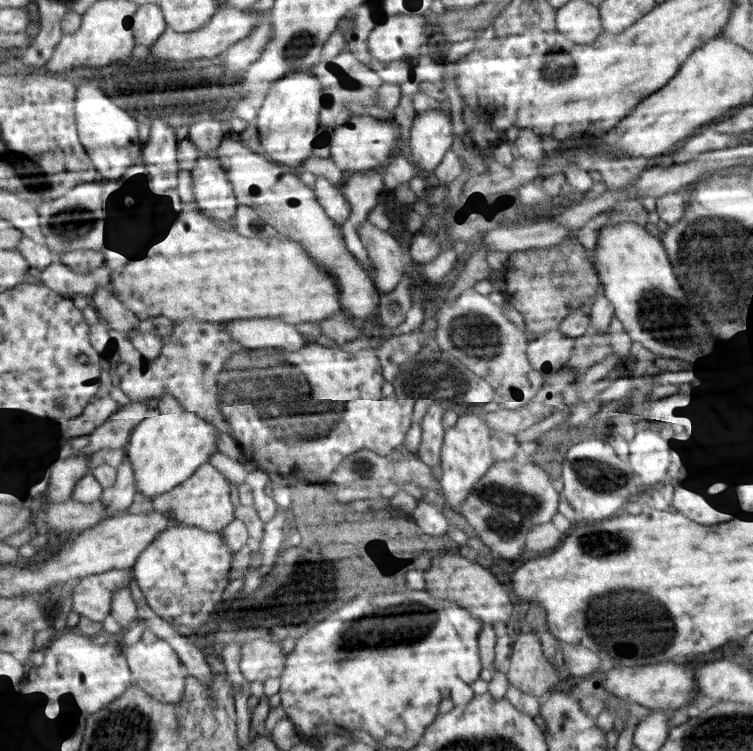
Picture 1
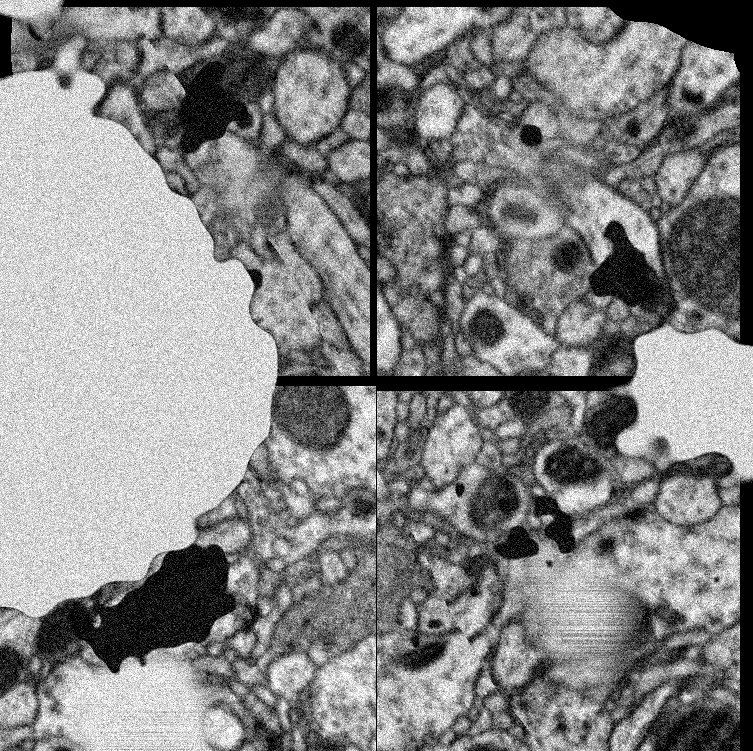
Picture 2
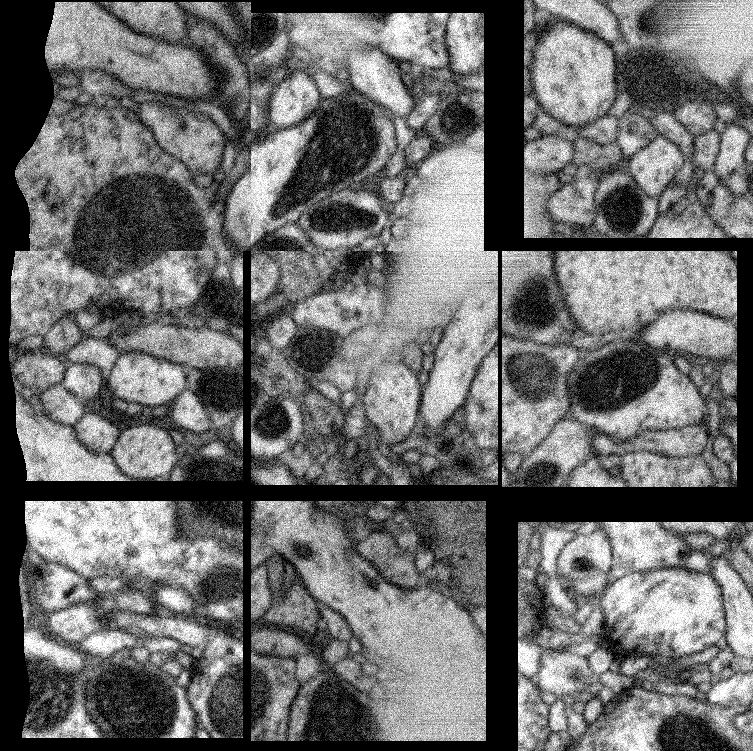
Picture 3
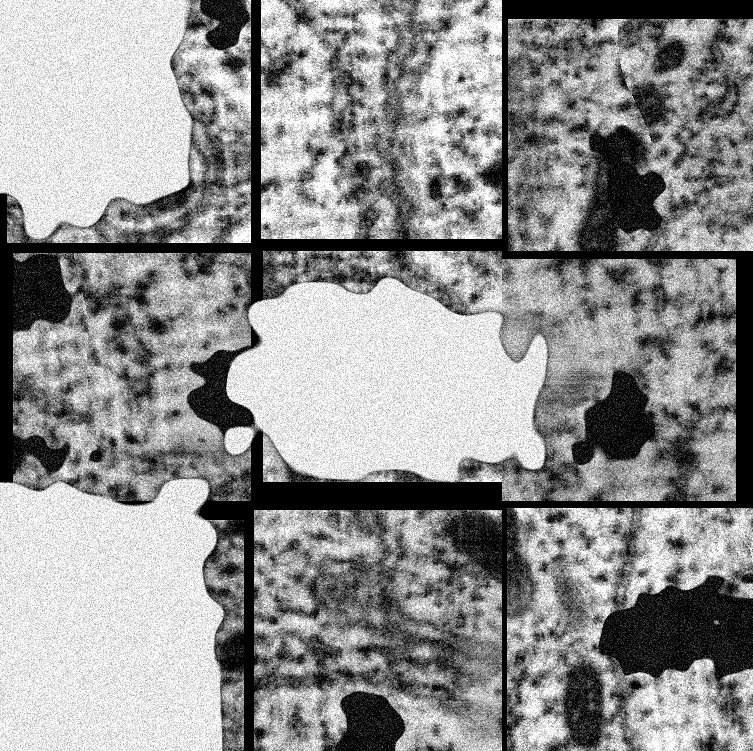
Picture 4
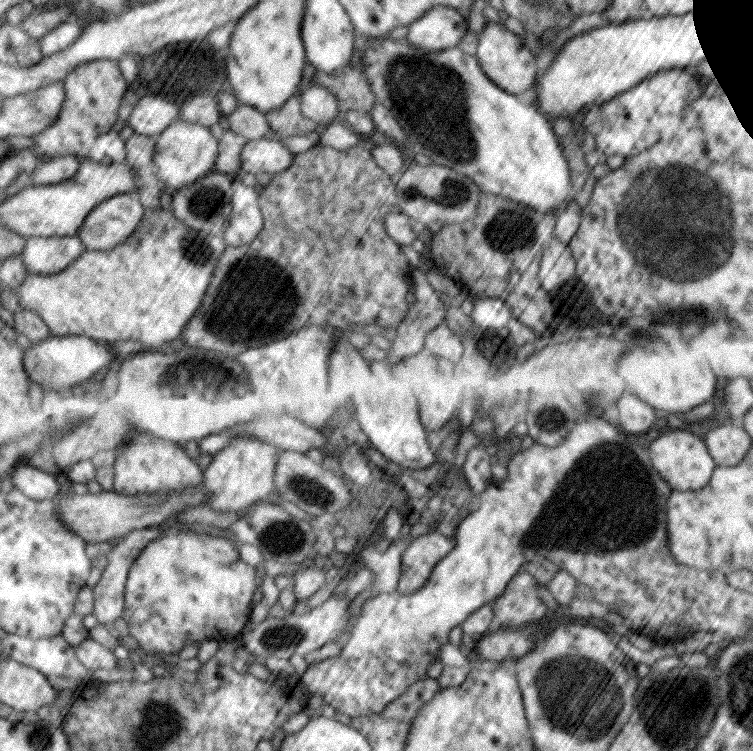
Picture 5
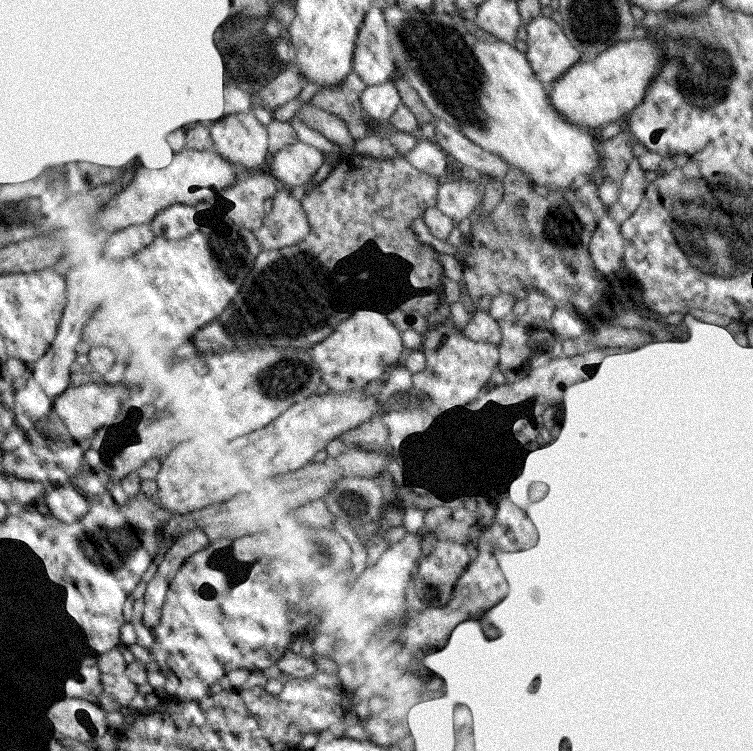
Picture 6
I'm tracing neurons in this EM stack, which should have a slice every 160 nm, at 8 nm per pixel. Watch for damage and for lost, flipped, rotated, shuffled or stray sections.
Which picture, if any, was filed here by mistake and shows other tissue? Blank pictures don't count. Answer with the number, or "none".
4

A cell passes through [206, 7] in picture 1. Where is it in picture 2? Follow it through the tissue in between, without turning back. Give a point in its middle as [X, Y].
[184, 21]

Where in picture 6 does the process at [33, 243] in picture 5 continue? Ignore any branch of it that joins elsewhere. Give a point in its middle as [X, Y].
[126, 242]

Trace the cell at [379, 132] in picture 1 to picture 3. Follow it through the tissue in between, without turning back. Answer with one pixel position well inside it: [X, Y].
[547, 155]

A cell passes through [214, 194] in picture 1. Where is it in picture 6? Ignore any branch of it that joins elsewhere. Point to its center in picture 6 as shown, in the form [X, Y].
[240, 138]

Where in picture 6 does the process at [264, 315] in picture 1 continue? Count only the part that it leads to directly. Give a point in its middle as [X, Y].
[161, 298]

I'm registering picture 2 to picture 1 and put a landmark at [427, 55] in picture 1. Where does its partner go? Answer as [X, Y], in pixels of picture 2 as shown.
[428, 47]

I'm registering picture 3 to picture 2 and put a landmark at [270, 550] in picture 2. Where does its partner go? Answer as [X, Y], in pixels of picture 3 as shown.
[608, 550]

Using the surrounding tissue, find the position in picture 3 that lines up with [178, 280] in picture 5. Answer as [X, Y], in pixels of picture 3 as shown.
[614, 277]

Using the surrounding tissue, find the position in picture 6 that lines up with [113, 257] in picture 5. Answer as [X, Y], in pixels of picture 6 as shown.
[162, 255]

